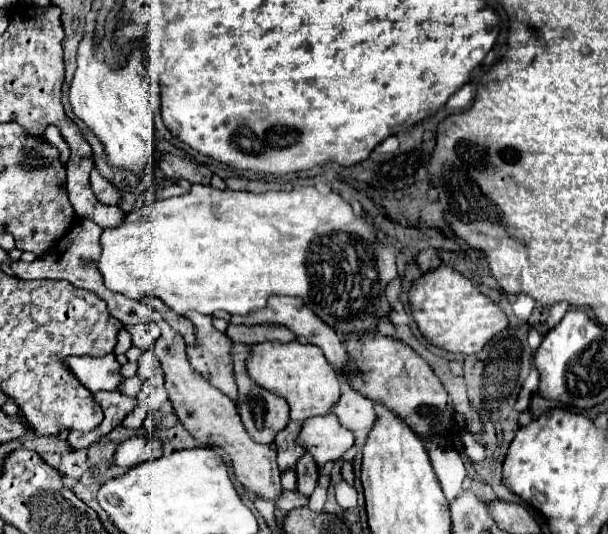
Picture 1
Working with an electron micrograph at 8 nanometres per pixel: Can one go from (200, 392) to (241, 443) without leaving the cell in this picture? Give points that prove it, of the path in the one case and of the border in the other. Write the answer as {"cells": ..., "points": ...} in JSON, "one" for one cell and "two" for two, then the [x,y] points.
{"cells":"one","points":[[215,423]]}

